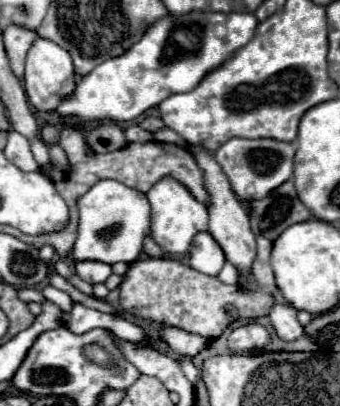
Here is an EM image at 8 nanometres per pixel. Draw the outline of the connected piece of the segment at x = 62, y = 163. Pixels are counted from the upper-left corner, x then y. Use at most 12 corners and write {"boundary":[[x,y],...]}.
{"boundary":[[58,144],[50,147],[52,164],[70,171],[66,154]]}

